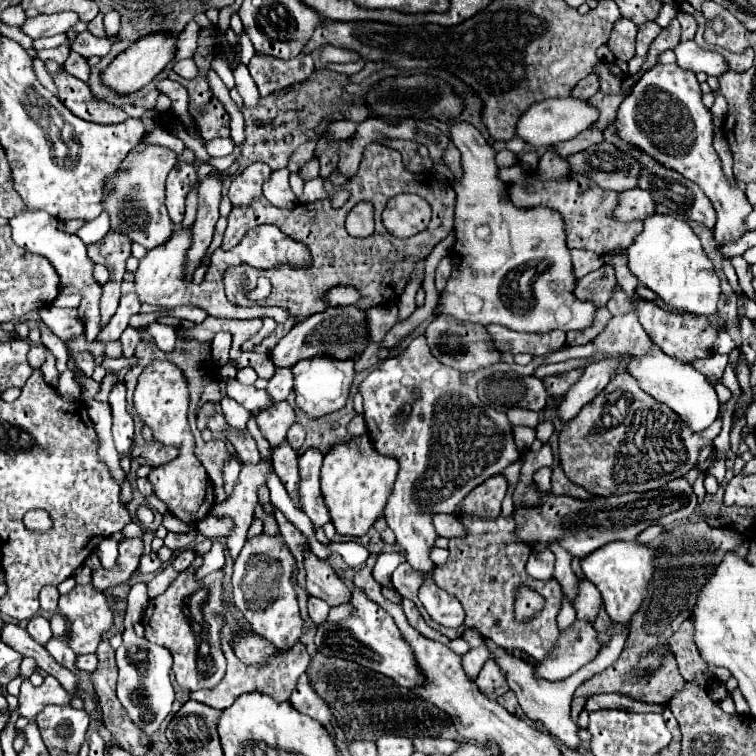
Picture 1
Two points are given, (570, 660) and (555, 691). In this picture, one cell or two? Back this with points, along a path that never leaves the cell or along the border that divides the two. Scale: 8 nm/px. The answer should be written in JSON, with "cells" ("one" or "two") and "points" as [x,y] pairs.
{"cells":"two","points":[[534,667],[539,679],[559,682],[569,678],[580,668],[592,662],[600,650]]}

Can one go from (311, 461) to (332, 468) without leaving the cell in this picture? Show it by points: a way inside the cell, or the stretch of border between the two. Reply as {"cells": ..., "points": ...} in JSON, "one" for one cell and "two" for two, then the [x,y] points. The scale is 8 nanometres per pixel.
{"cells":"two","points":[[323,457],[323,464],[321,467],[320,474],[320,488],[322,498],[325,500],[325,505],[329,512],[329,522]]}

